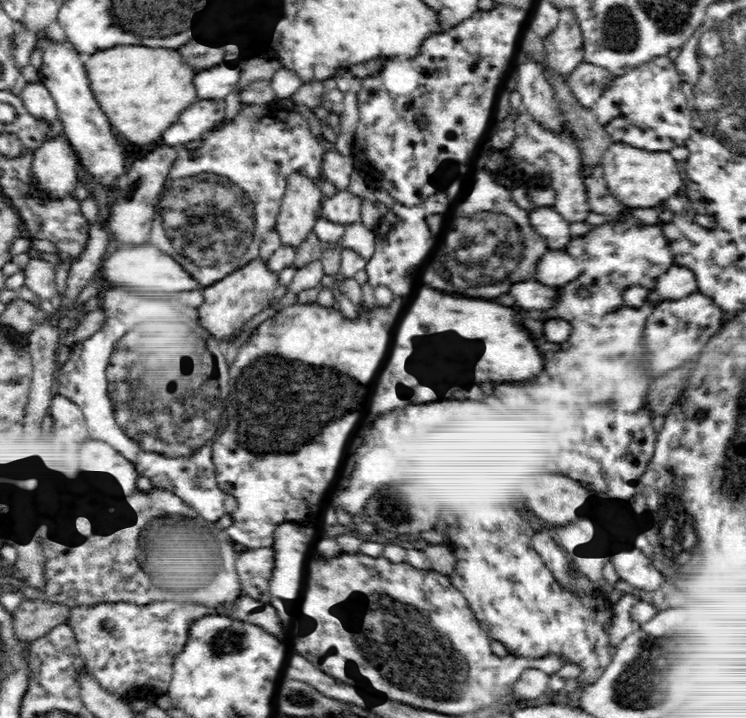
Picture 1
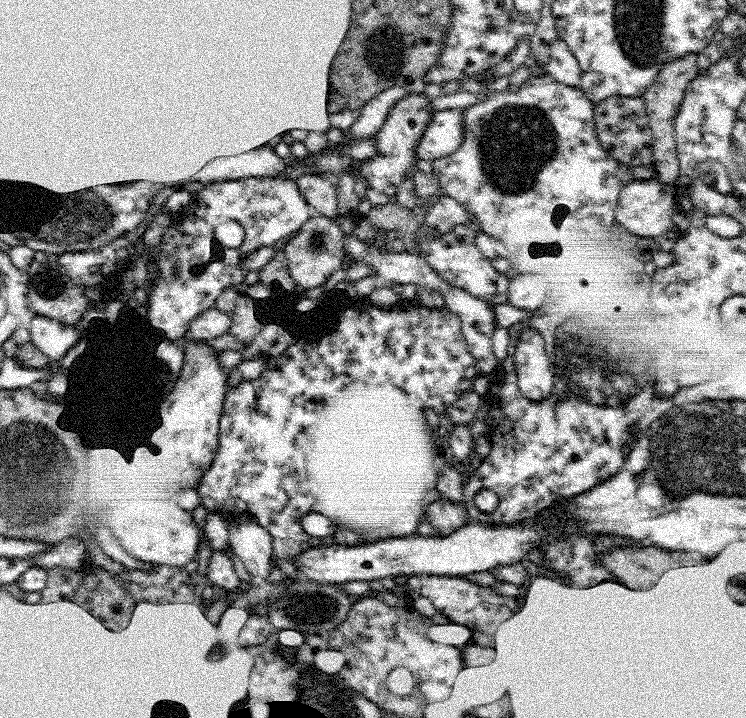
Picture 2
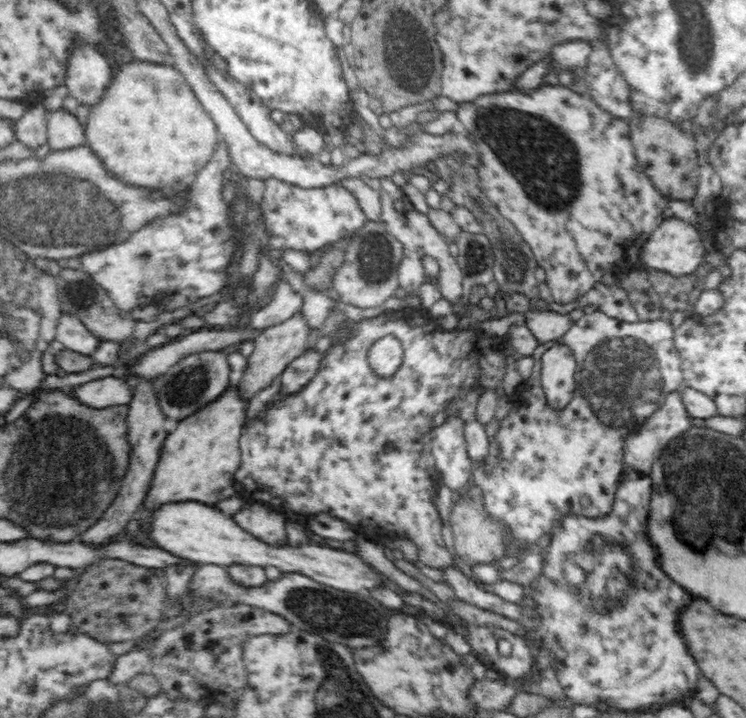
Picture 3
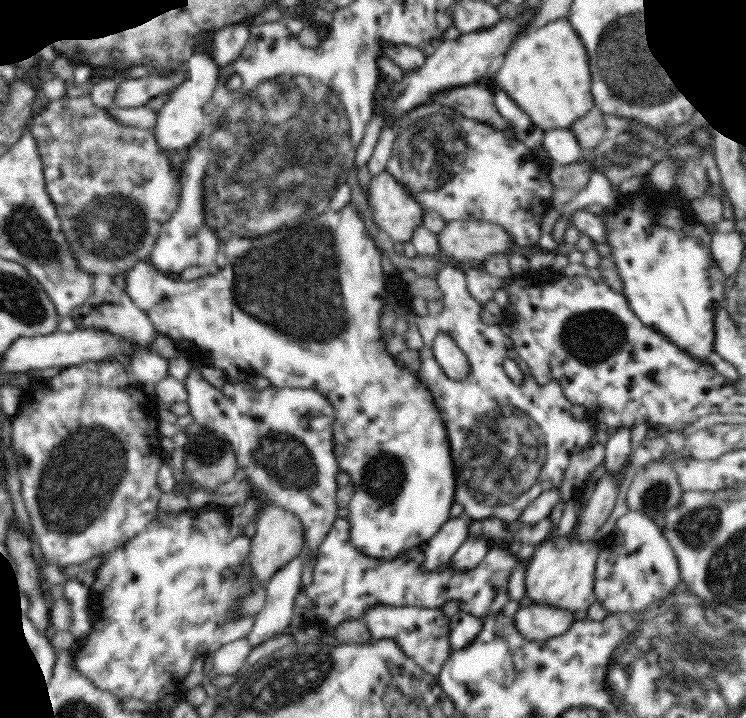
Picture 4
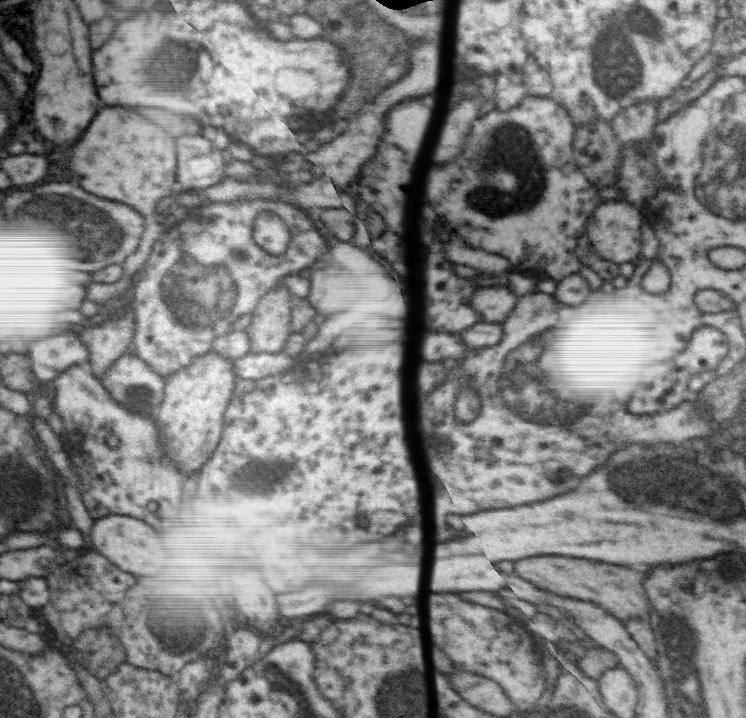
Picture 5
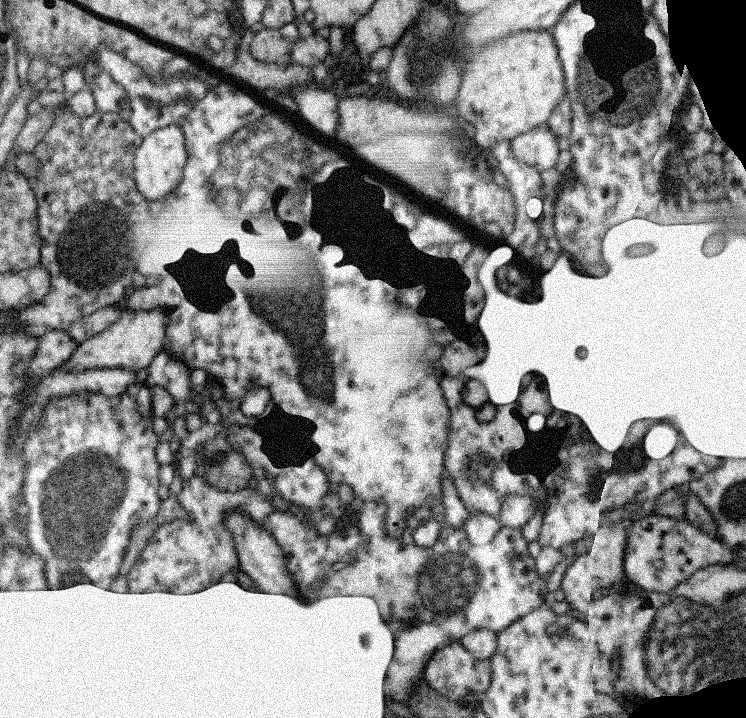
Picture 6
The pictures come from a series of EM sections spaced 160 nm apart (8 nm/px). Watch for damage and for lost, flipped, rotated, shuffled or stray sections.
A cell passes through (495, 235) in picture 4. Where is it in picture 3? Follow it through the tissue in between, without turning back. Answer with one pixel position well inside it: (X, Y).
(277, 347)

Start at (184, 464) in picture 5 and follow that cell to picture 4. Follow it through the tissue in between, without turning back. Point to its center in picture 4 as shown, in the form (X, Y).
(391, 210)

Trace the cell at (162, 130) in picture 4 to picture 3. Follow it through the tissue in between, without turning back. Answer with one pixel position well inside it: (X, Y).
(200, 533)

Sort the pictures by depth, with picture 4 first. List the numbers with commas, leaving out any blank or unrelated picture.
4, 1, 6, 5, 2, 3

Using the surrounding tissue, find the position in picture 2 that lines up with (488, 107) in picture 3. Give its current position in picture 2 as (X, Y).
(464, 97)

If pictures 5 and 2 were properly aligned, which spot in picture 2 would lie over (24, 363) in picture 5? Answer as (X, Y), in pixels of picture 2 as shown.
(37, 345)

